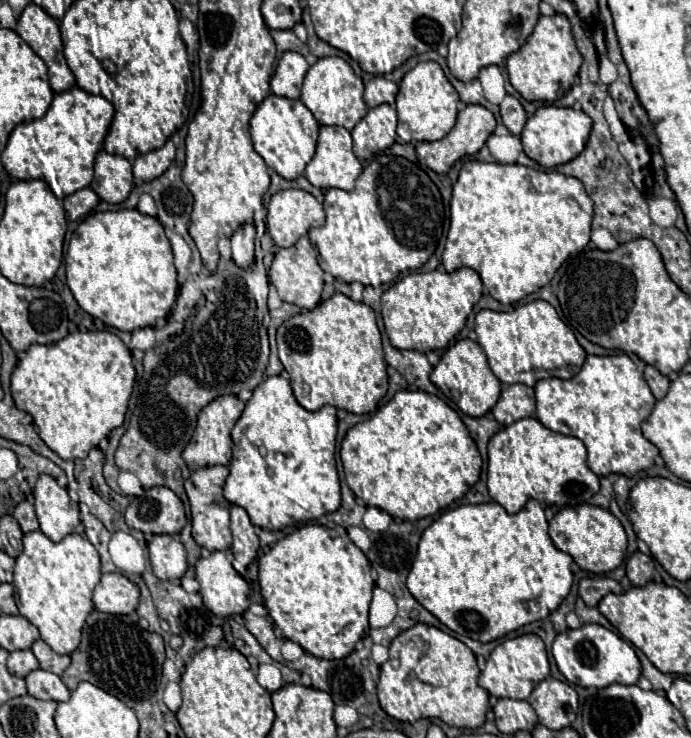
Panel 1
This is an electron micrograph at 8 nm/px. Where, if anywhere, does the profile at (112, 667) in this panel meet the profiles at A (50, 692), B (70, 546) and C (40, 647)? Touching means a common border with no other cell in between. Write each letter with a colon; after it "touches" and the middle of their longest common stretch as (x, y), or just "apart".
A: touches (64, 683)
B: touches (81, 632)
C: touches (68, 665)

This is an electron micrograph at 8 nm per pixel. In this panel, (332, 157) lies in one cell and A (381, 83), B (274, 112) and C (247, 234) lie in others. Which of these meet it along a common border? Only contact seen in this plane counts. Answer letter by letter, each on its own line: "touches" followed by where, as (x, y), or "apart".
A: apart
B: touches (315, 150)
C: apart

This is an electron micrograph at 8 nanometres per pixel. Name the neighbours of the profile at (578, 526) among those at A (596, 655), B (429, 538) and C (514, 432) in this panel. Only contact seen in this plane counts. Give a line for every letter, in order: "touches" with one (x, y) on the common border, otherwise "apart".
A: apart
B: touches (556, 546)
C: touches (574, 505)

